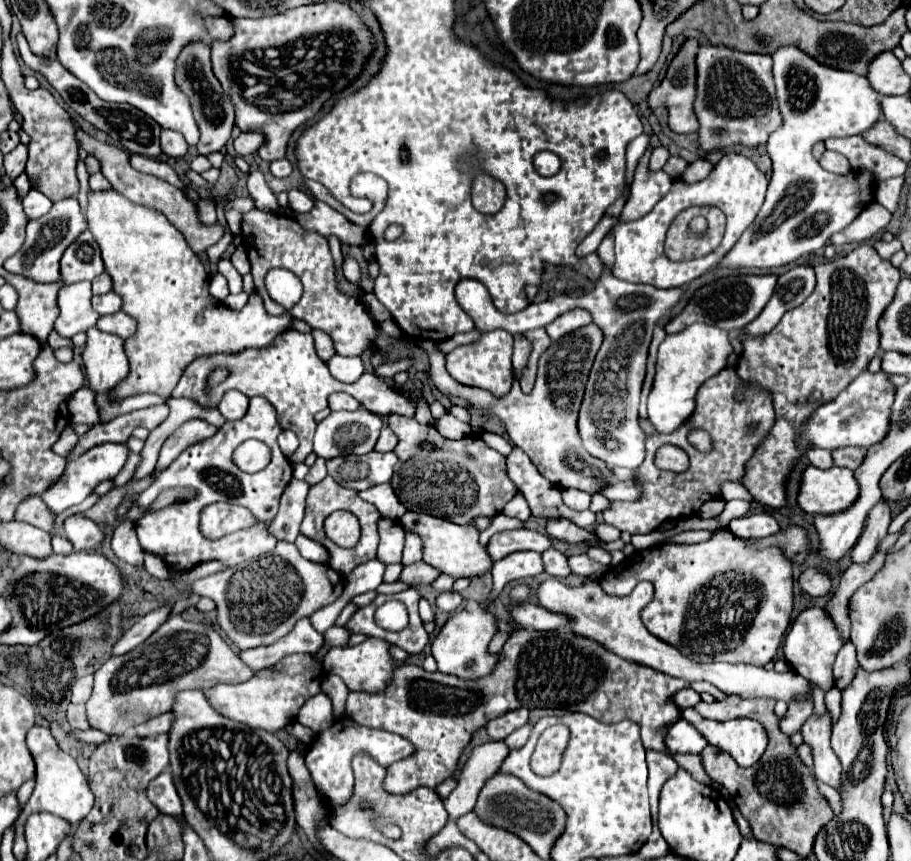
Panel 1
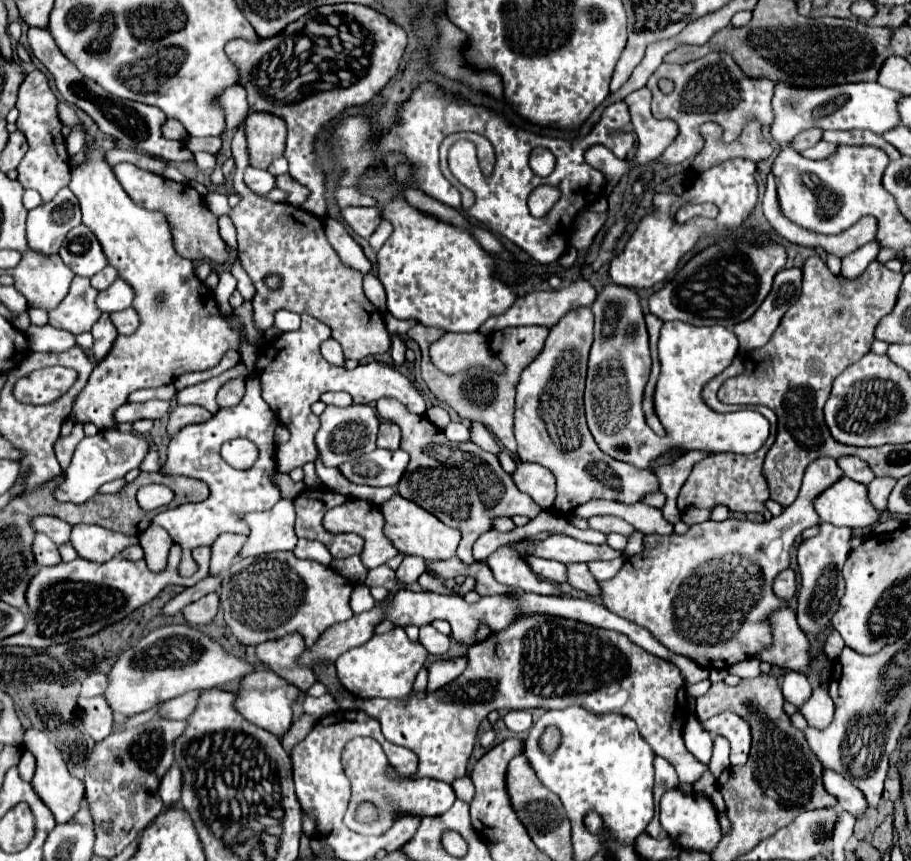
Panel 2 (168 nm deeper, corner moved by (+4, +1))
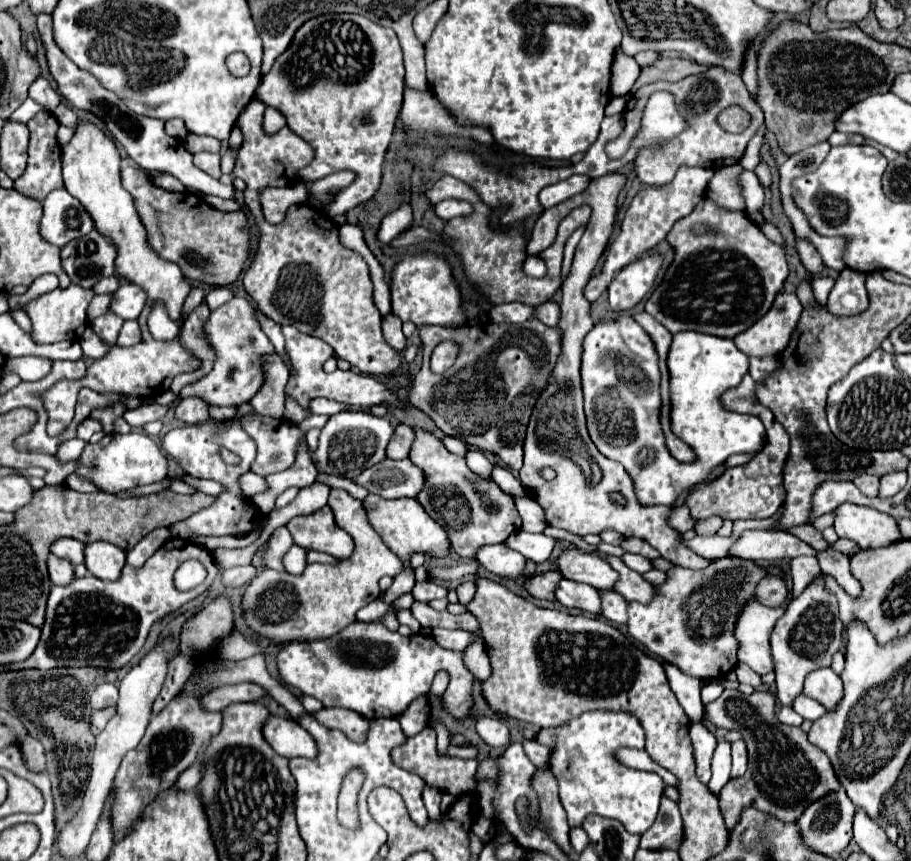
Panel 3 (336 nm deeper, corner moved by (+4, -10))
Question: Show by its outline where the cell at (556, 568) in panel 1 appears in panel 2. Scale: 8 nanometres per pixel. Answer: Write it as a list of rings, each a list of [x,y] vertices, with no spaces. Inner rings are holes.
[[[572,563],[572,565],[566,565],[566,567],[568,567],[568,583],[574,589],[580,589],[580,591],[592,595],[592,597],[600,597],[602,595],[600,583],[594,579],[594,575],[588,569],[588,565]]]

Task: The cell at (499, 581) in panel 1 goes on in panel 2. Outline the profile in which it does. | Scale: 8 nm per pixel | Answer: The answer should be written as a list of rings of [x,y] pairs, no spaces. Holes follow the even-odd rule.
[[[530,557],[530,567],[536,575],[552,581],[552,583],[566,583],[566,565],[558,563],[558,561],[548,561],[548,559],[538,559],[538,557]]]

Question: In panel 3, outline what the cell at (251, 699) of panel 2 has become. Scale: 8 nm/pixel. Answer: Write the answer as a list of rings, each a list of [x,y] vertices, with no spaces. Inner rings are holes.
[[[268,716],[262,734],[266,742],[274,748],[284,758],[314,758],[318,754],[314,738],[294,720],[290,718],[278,718],[278,716]]]

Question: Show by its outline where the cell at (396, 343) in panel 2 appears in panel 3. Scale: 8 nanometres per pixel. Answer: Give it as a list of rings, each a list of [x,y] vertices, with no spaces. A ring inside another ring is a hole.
[[[388,314],[382,322],[382,330],[384,330],[384,338],[386,342],[396,350],[402,352],[406,348],[406,338],[402,334],[402,322],[400,318],[396,318],[394,314]]]

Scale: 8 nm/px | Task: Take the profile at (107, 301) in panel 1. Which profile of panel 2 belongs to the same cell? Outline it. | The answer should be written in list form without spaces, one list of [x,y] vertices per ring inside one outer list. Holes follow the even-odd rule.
[[[120,277],[106,291],[100,291],[96,297],[96,305],[104,313],[122,311],[122,309],[130,307],[132,301],[134,301],[134,289]]]

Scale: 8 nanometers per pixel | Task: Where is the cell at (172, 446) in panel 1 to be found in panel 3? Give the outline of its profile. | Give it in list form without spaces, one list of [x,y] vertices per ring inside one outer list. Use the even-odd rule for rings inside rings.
[[[182,398],[176,406],[176,420],[184,424],[198,424],[208,420],[208,404],[200,398]]]

